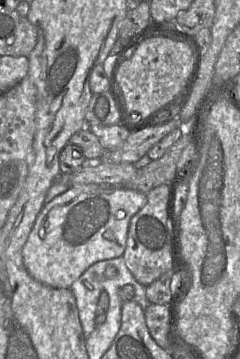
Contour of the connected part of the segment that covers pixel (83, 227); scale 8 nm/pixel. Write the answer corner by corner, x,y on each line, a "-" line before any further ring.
98,184
75,185
45,203
22,249
23,263
29,275
50,287
69,289
92,264
123,257
130,220
146,205
147,193
122,188

